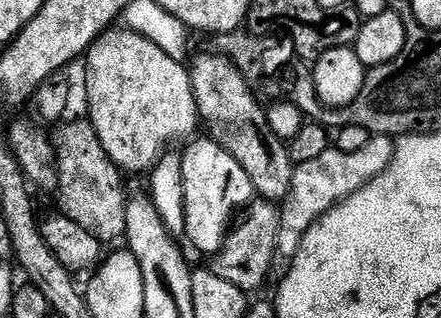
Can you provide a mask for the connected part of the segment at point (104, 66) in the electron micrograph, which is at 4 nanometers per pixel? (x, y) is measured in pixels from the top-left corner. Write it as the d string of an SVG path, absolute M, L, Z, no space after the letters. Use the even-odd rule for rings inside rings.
M110 28L98 35L88 47L85 60L85 102L89 105L88 121L93 123L95 132L107 152L107 156L122 171L152 171L158 158L166 153L168 142L188 139L194 133L199 119L197 95L193 92L190 71L172 58L159 44L145 38L130 28Z

